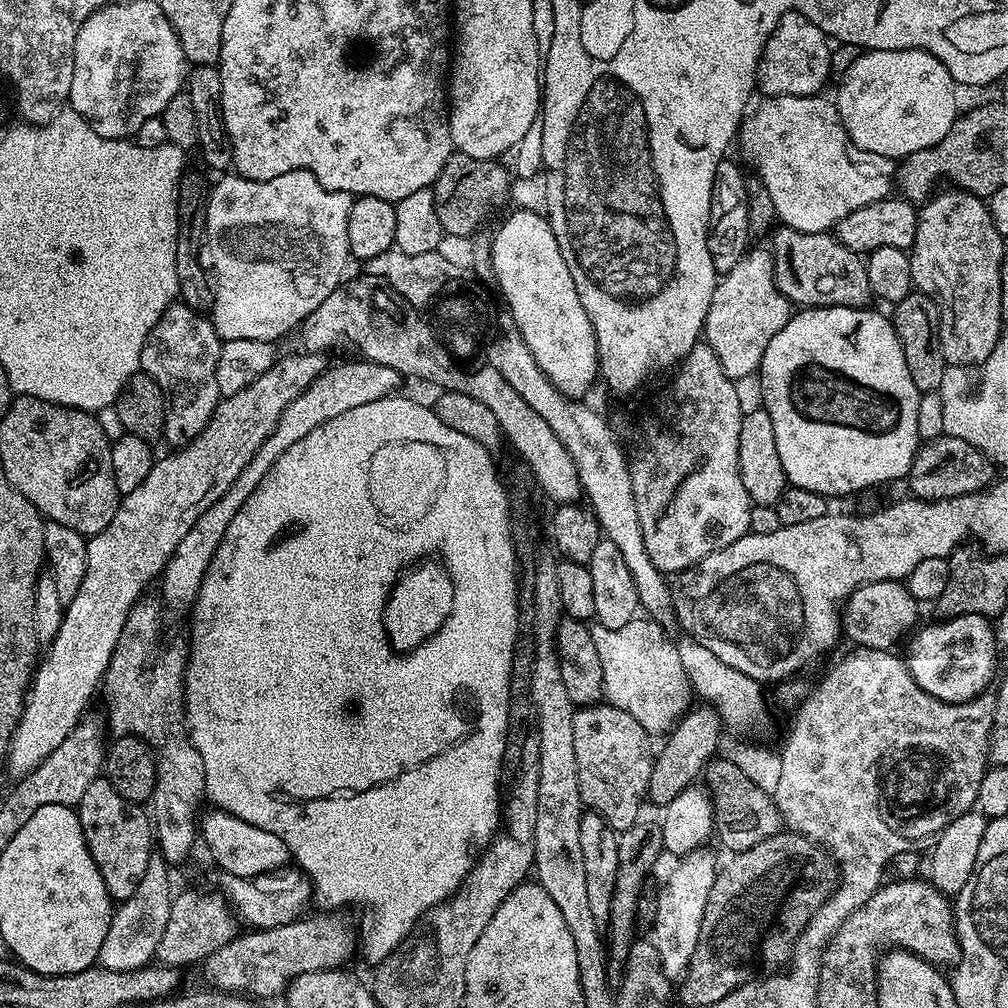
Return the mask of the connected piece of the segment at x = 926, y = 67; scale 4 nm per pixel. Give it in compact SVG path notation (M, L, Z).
M903 48L902 50L864 50L844 72L844 81L834 95L836 109L840 111L840 120L848 131L848 139L862 150L882 154L893 158L903 158L918 150L926 150L942 138L956 121L957 85L952 75L938 62L934 54L920 48Z

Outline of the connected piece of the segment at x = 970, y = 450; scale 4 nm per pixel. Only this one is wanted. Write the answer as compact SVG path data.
M941 434L935 440L921 443L906 477L906 485L918 500L949 500L971 492L982 492L993 483L997 465L970 442Z

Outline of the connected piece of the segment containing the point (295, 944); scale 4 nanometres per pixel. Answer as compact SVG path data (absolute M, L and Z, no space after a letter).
M320 914L313 920L301 918L290 922L286 926L277 928L266 928L263 930L248 930L243 934L237 934L233 940L226 946L214 950L208 959L203 961L202 969L208 975L208 980L213 989L222 992L234 992L237 994L247 994L252 998L261 998L260 996L276 996L287 989L289 982L298 976L307 972L321 972L327 968L340 968L352 956L352 951L357 951L358 944L352 941L350 933L344 929L343 915L340 914Z

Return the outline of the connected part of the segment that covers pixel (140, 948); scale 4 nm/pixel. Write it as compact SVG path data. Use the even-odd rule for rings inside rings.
M152 855L146 866L146 874L142 874L142 882L138 882L134 894L115 905L112 921L106 930L106 942L102 942L99 967L110 970L138 970L153 963L158 941L166 931L166 921L170 918L170 906L174 895L168 872L170 865L164 861L163 856Z

